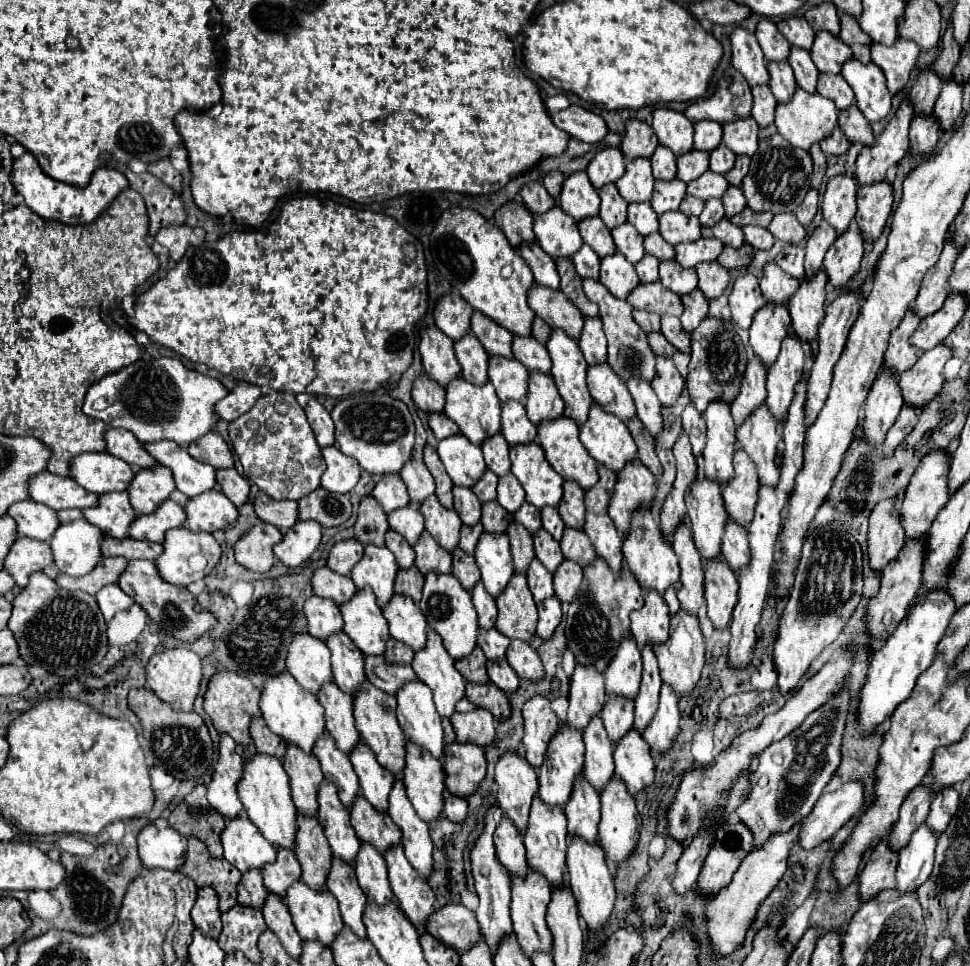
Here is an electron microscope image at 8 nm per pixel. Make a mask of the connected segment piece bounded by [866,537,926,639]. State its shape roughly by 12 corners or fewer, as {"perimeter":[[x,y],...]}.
{"perimeter":[[906,541],[882,569],[866,609],[868,631],[886,639],[922,585],[926,541]]}

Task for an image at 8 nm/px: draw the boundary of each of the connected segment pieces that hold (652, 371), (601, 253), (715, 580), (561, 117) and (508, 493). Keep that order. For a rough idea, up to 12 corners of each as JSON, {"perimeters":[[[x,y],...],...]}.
{"perimeters":[[[600,281],[584,293],[600,307],[608,365],[620,377],[652,383],[656,355],[632,317]],[[600,217],[580,221],[584,243],[598,257],[616,251],[612,235]],[[706,563],[704,597],[714,629],[726,629],[738,601],[736,573]],[[578,105],[554,113],[558,129],[586,143],[600,143],[608,127]],[[514,475],[500,477],[498,503],[516,513],[526,501]]]}

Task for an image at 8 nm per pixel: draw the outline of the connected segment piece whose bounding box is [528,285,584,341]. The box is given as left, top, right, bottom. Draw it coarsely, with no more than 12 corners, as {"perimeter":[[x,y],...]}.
{"perimeter":[[542,285],[528,291],[528,305],[552,329],[580,339],[582,313]]}

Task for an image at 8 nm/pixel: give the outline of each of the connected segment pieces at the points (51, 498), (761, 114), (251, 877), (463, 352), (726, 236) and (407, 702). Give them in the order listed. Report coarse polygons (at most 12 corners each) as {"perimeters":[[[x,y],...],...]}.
{"perimeters":[[[48,471],[30,479],[30,499],[50,509],[88,509],[98,495]],[[768,85],[752,87],[752,117],[760,127],[774,123],[776,99]],[[248,871],[238,885],[238,903],[262,909],[268,889],[260,871]],[[468,333],[454,351],[462,379],[472,385],[488,381],[490,355]],[[722,219],[712,235],[724,245],[740,249],[744,243],[742,229]],[[416,681],[396,693],[398,723],[414,745],[444,757],[442,717]]]}

